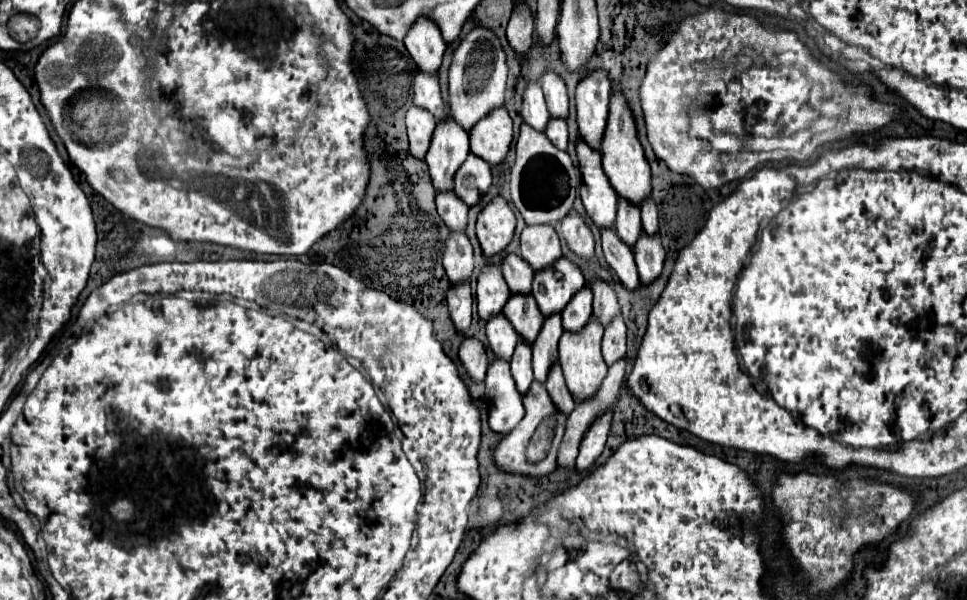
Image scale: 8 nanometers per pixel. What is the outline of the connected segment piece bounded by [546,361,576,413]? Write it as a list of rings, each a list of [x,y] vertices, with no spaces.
[[[554,361],[554,365],[548,371],[548,379],[546,379],[546,389],[552,397],[552,401],[556,403],[556,407],[564,413],[572,413],[572,409],[576,407],[574,397],[570,395],[566,381],[564,381],[564,373],[560,367],[560,361]]]

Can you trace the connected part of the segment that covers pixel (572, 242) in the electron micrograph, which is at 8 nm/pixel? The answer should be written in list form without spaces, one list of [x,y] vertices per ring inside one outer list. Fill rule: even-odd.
[[[574,209],[566,215],[566,219],[562,219],[562,235],[568,243],[568,247],[584,257],[584,259],[592,259],[594,257],[594,237],[592,231],[588,229],[584,217],[580,213],[576,213]]]

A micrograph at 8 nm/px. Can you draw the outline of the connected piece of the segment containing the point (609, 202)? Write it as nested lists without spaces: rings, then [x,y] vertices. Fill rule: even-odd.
[[[576,139],[578,167],[582,173],[580,197],[586,207],[586,213],[594,219],[598,227],[614,227],[618,197],[614,187],[610,187],[602,171],[602,155],[592,149],[584,139]]]

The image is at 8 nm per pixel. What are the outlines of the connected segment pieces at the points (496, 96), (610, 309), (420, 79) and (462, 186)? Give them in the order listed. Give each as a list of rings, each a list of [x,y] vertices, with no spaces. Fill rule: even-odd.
[[[474,27],[456,47],[452,55],[452,65],[448,71],[450,81],[450,111],[452,117],[466,129],[482,119],[482,115],[504,103],[504,87],[506,87],[506,53],[498,35],[488,27]]]
[[[590,279],[590,289],[594,293],[594,305],[592,305],[592,313],[600,319],[602,325],[610,323],[610,319],[620,311],[620,305],[618,305],[618,299],[616,299],[616,291],[614,287],[604,281],[604,279]]]
[[[424,71],[416,73],[414,103],[426,107],[436,117],[436,121],[442,121],[446,117],[446,107],[440,97],[440,85],[436,73],[424,73]]]
[[[468,153],[466,161],[454,175],[454,191],[464,199],[466,205],[474,205],[488,191],[490,181],[490,165],[478,155]]]

